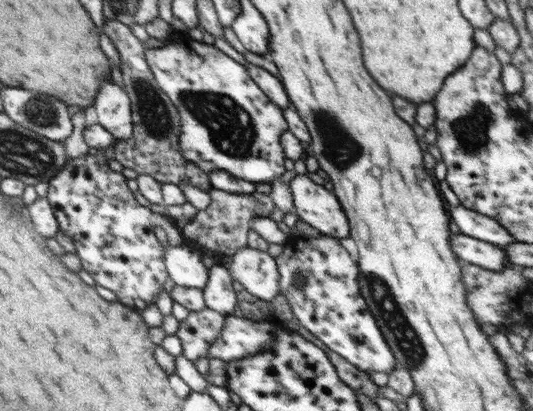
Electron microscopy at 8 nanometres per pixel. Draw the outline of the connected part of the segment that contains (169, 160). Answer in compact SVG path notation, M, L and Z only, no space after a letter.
M105 19L103 30L113 42L121 60L121 73L126 94L131 100L131 119L133 133L129 140L118 140L112 146L115 159L130 170L138 170L139 175L155 178L160 184L180 184L188 182L204 192L211 188L209 173L204 172L197 164L186 160L180 149L181 124L180 115L173 102L163 94L154 80L154 75L146 62L142 41L134 36L131 28L122 21Z

